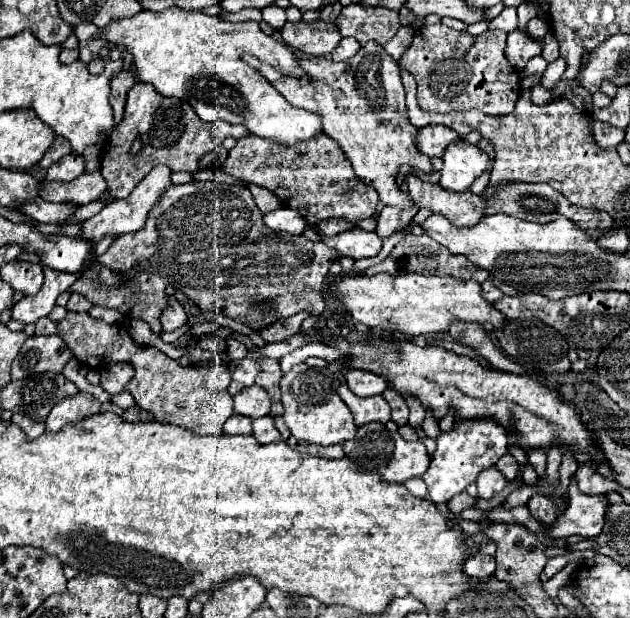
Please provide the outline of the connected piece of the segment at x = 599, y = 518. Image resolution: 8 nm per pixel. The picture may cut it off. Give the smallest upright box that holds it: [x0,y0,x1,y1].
[547,474,605,539]

